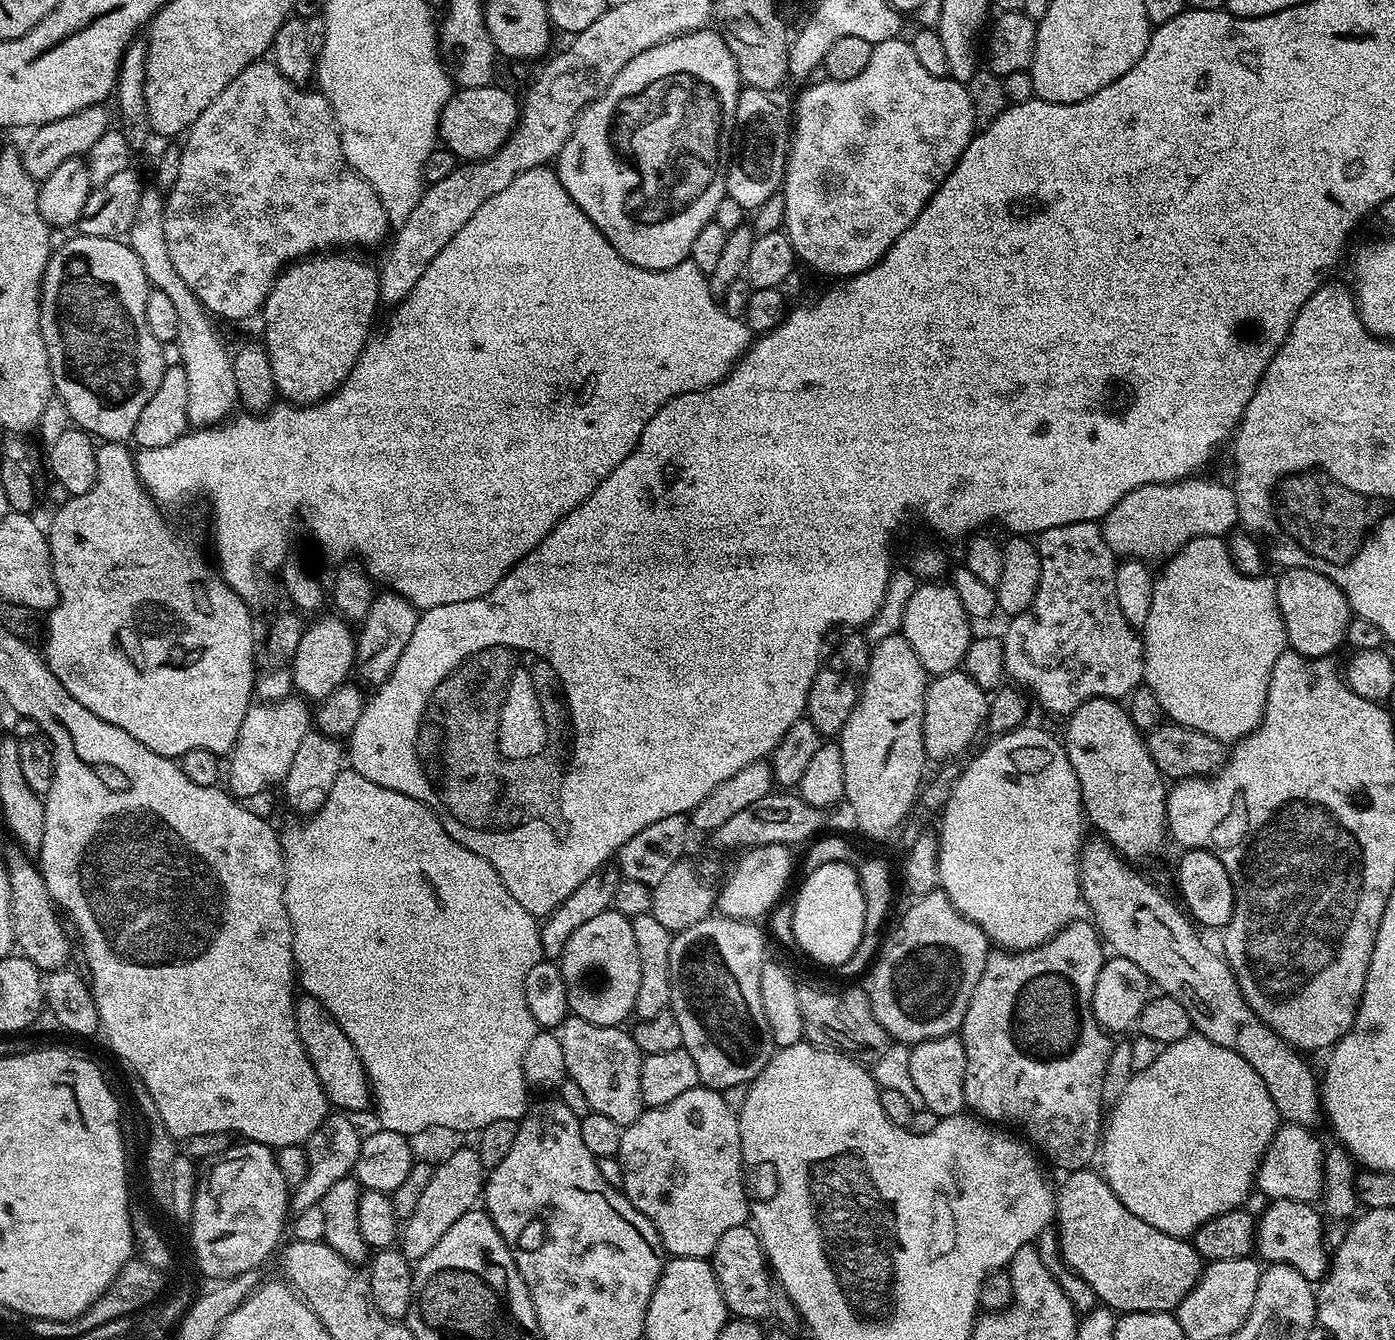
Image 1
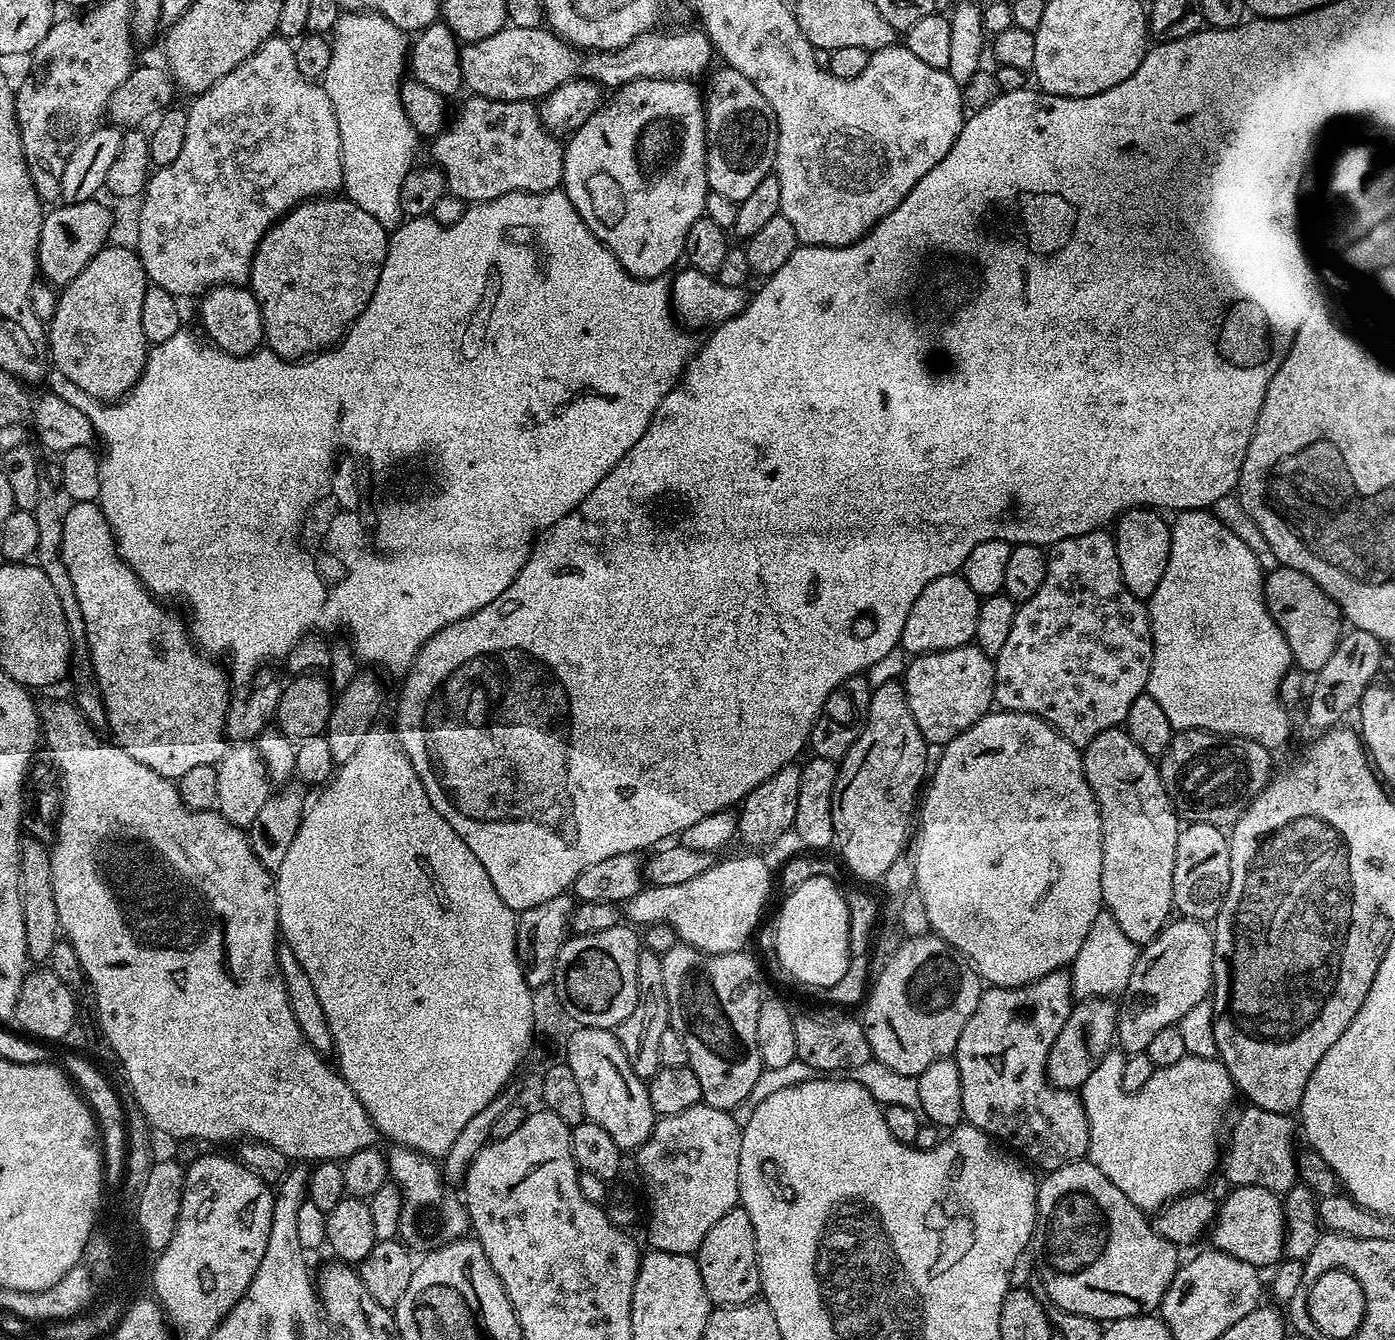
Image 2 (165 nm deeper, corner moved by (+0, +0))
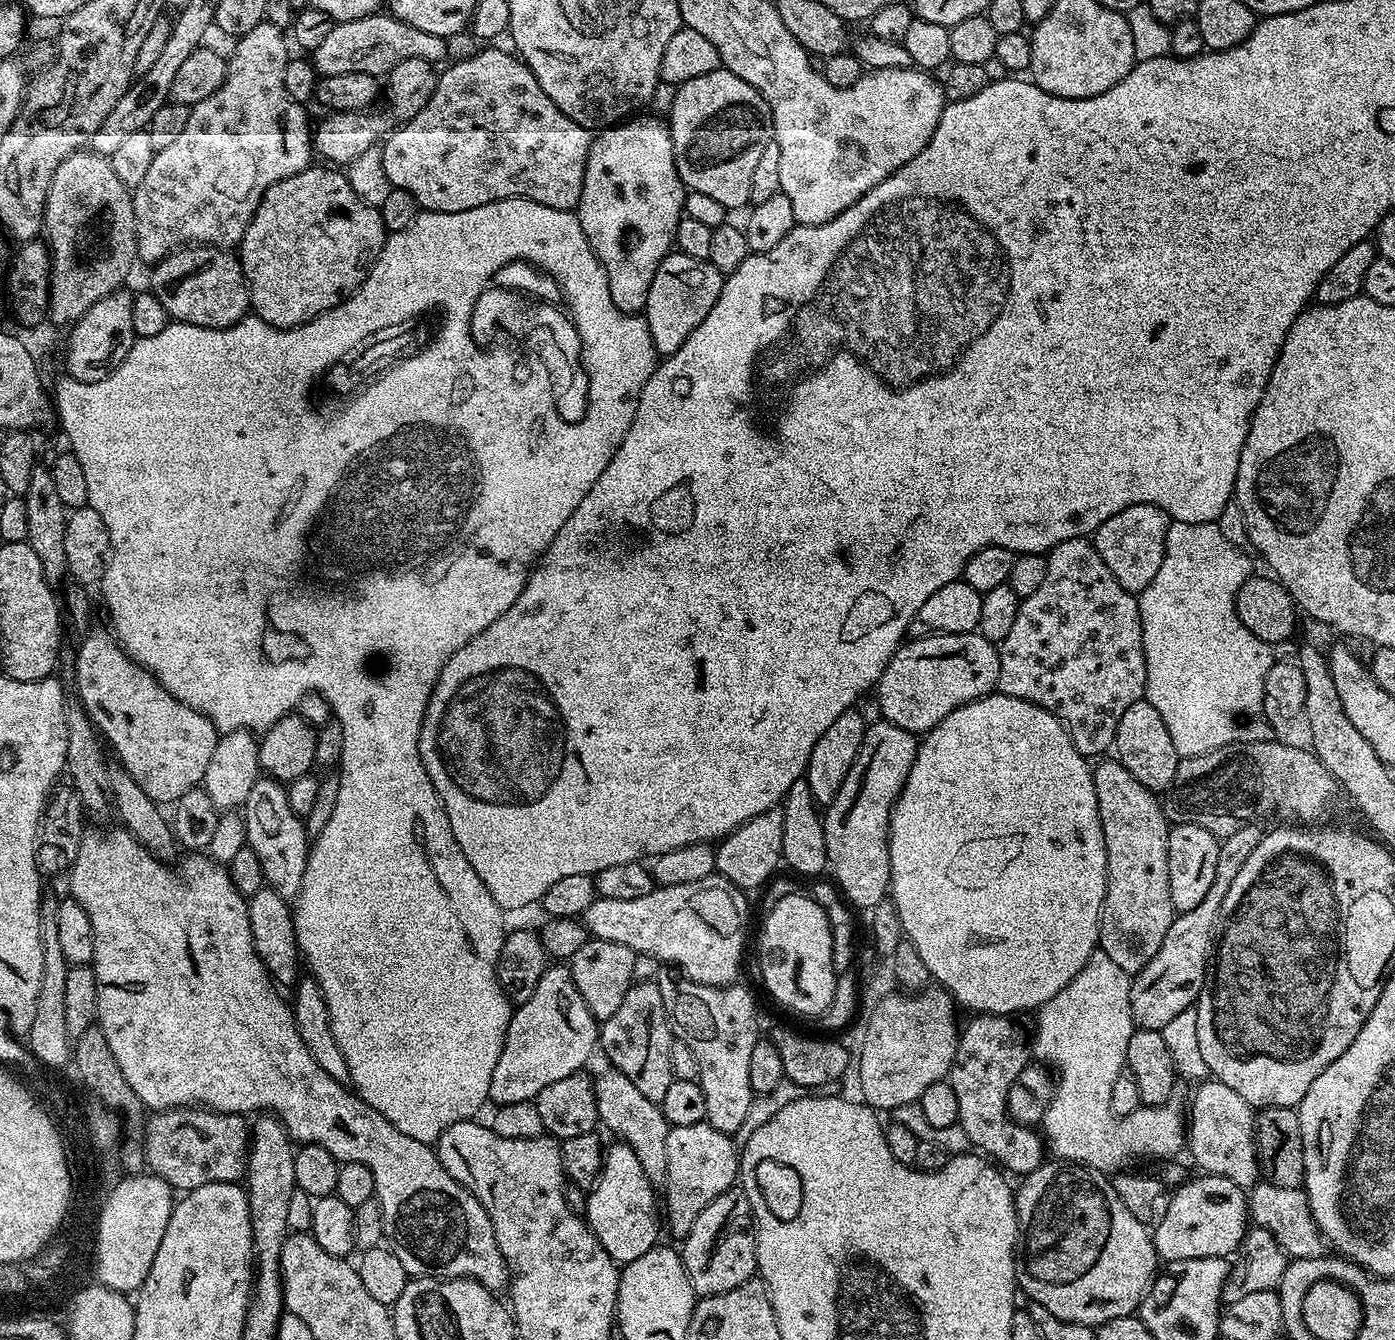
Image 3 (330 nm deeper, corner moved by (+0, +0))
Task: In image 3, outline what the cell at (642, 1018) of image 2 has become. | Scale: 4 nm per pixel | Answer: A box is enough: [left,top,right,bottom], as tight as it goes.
[598,980,674,1104]

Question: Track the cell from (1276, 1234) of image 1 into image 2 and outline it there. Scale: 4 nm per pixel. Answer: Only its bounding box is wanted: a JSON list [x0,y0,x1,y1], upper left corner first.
[1210,1186,1284,1266]

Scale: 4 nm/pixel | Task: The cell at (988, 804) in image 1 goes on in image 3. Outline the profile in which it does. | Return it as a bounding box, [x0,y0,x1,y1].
[888,694,1108,1016]

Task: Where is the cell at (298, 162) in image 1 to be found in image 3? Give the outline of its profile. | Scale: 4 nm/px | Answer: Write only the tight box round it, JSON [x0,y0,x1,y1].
[132,22,314,266]

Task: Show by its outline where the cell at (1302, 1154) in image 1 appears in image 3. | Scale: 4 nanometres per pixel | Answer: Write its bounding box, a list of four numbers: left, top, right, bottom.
[1186,1078,1261,1190]

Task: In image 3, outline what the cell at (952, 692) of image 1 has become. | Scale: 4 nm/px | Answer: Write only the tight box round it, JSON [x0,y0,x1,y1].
[874,631,1000,734]

